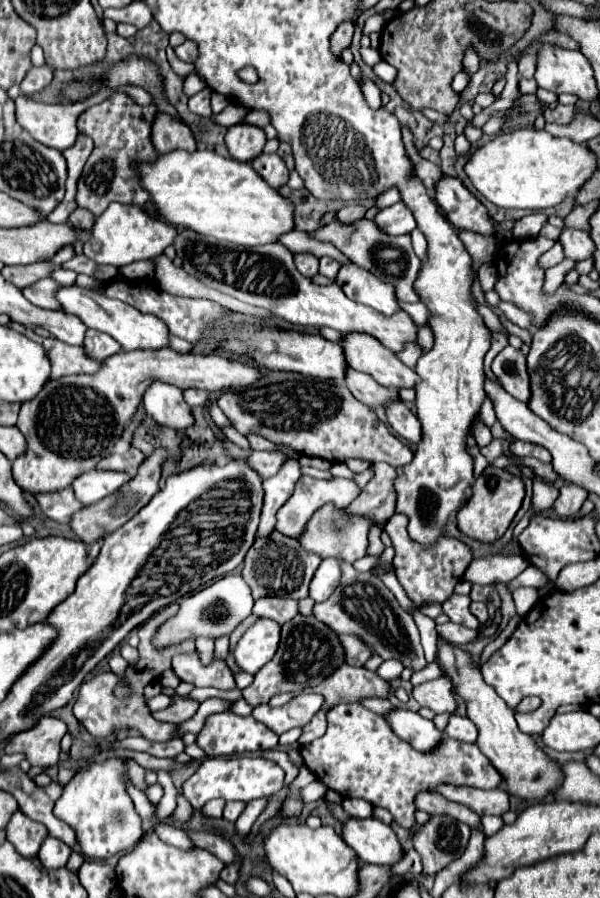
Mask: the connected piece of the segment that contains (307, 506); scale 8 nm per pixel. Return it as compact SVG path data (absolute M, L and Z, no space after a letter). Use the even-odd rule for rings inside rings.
M301 476L293 496L277 512L277 530L285 536L295 538L295 534L303 530L303 522L307 522L307 518L311 518L311 514L319 506L327 502L335 502L335 506L349 506L359 496L359 492L361 488L353 480L315 480L309 476Z

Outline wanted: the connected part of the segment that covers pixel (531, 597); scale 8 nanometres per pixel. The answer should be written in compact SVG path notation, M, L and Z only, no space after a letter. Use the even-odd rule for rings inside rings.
M519 588L519 590L515 592L515 608L517 608L517 616L519 616L519 618L523 618L523 616L537 604L535 590L537 590L537 588Z

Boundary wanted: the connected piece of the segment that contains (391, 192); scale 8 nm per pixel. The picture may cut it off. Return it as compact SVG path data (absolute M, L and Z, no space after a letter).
M390 188L389 190L387 190L377 198L375 205L380 210L383 210L388 206L391 206L396 202L399 202L400 200L401 196L397 188Z

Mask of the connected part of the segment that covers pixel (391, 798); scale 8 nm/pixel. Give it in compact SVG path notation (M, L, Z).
M337 704L329 710L327 714L327 732L313 740L311 744L301 746L301 756L305 766L329 788L339 792L345 798L363 798L373 806L381 806L387 808L393 816L393 820L405 828L405 830L413 830L415 828L415 796L421 792L433 792L439 784L453 784L453 786L469 786L469 788L483 788L483 790L491 790L491 788L499 788L503 784L503 780L499 778L499 772L491 766L489 758L485 754L481 754L481 750L477 748L477 744L465 744L453 738L447 738L443 734L439 746L431 752L419 752L415 748L411 748L407 742L403 742L401 738L395 738L395 734L391 734L391 728L387 726L385 718L363 708L361 704Z

